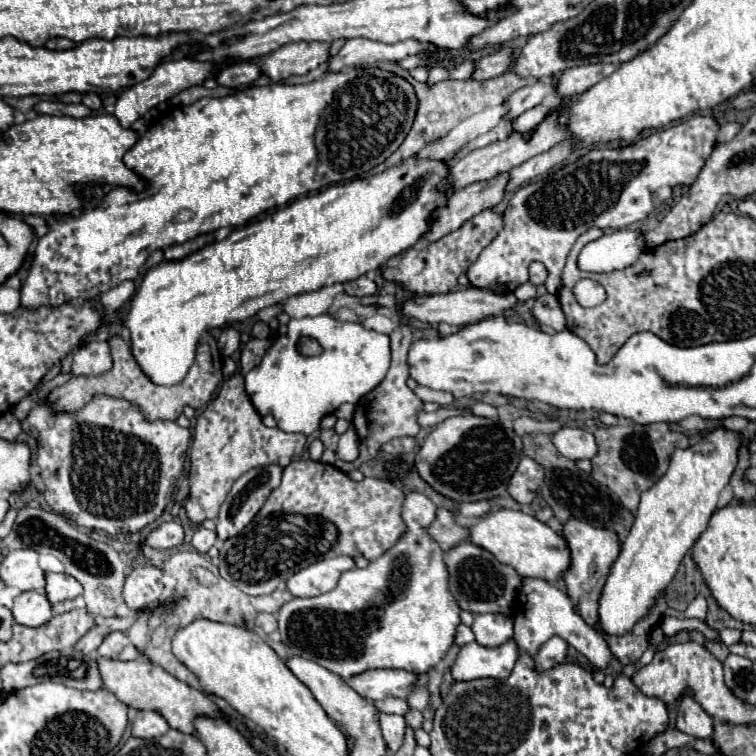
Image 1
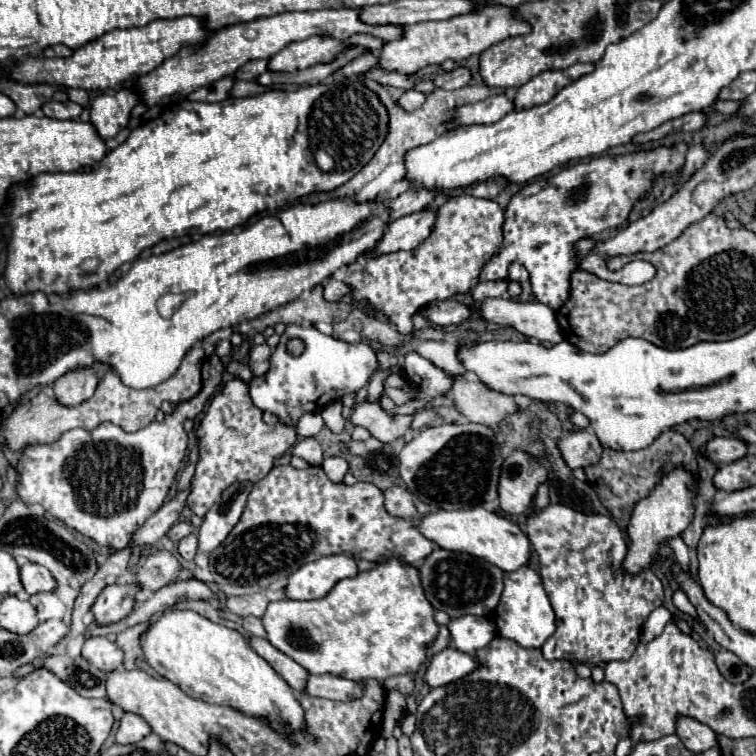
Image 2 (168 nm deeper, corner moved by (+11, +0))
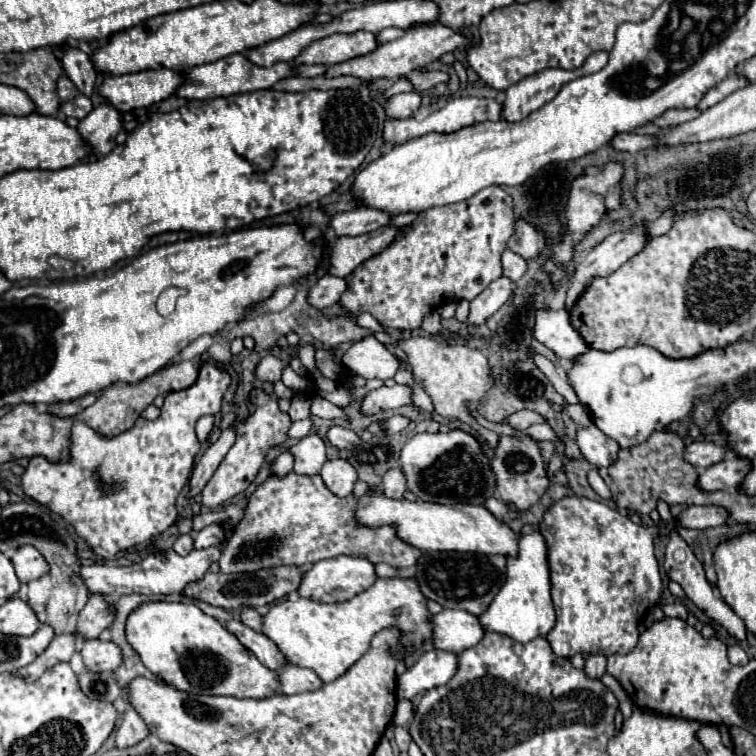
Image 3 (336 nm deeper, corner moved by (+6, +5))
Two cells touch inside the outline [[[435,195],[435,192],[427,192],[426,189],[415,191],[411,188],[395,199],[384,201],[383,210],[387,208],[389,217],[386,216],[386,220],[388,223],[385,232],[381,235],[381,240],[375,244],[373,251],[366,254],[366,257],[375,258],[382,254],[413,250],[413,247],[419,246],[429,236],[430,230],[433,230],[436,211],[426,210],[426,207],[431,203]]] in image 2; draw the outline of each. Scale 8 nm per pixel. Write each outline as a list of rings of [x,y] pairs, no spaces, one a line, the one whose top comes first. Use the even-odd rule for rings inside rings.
[[[411,188],[395,199],[384,201],[383,210],[387,208],[387,214],[389,214],[389,217],[386,216],[386,220],[393,222],[409,214],[426,209],[435,195],[435,192],[427,192],[426,189],[415,191]]]
[[[424,209],[388,222],[381,240],[366,257],[375,258],[382,254],[413,250],[413,247],[419,246],[429,236],[430,230],[433,230],[435,216],[436,211]]]

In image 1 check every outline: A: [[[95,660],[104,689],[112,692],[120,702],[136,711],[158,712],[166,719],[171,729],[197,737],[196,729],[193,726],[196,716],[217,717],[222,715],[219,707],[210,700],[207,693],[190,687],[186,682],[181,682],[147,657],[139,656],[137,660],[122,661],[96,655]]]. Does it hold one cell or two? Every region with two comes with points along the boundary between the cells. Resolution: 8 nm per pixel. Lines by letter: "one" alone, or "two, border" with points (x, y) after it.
A: one

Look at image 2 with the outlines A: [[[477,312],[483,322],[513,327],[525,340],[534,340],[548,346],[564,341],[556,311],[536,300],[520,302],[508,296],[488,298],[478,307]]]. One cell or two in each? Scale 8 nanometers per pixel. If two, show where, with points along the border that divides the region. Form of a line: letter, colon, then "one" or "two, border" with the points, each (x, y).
A: one

